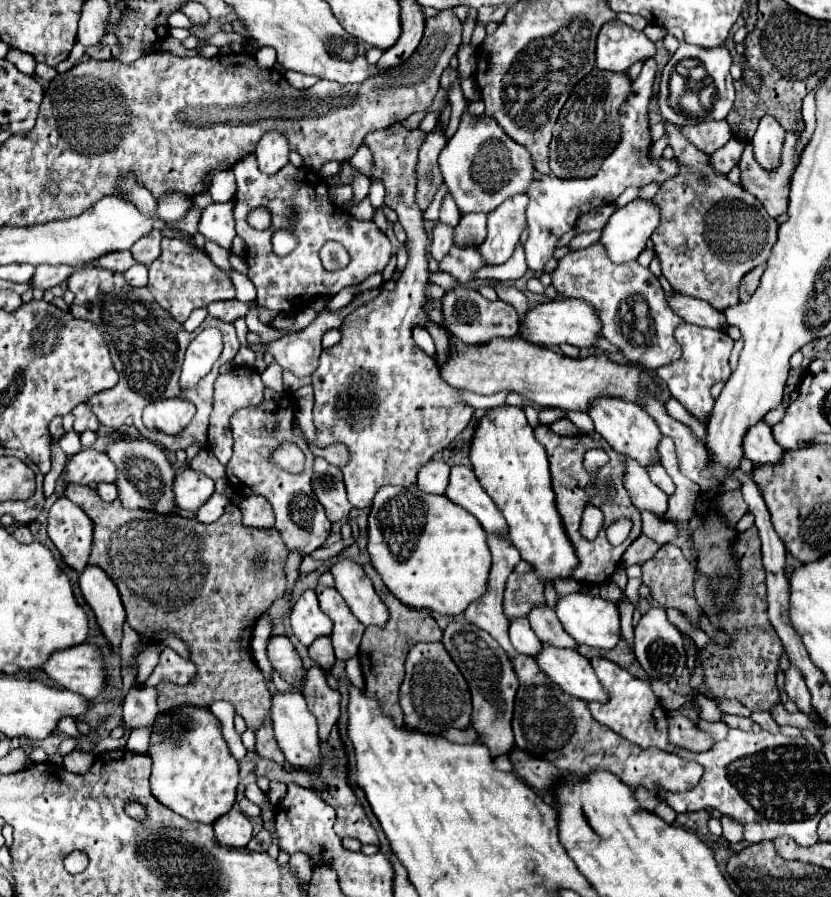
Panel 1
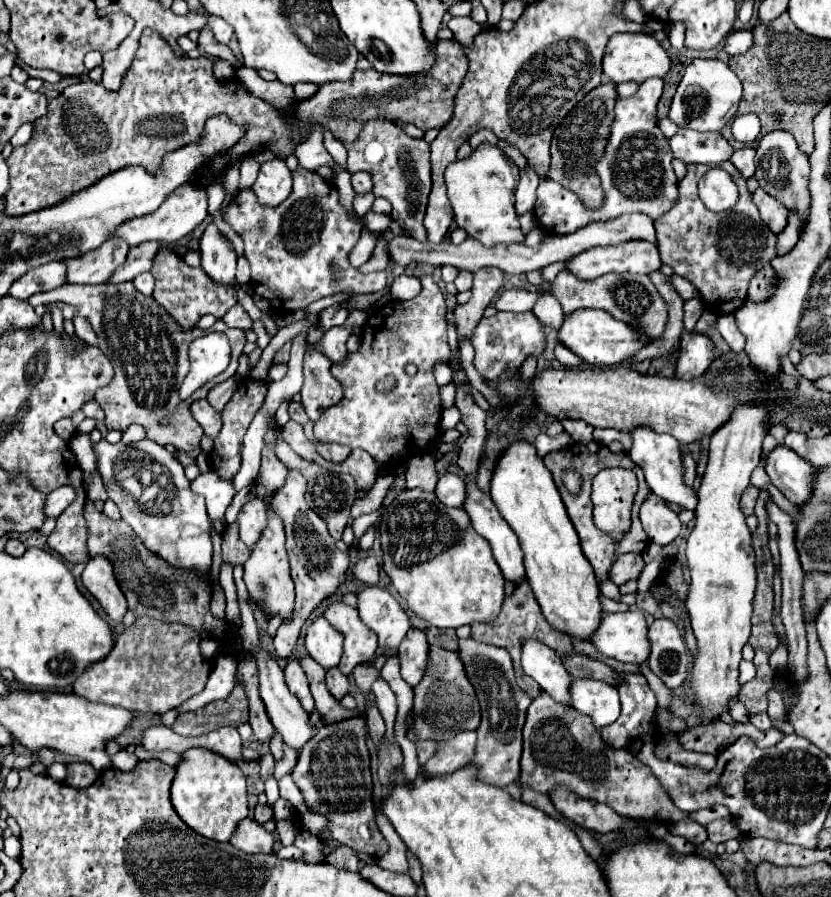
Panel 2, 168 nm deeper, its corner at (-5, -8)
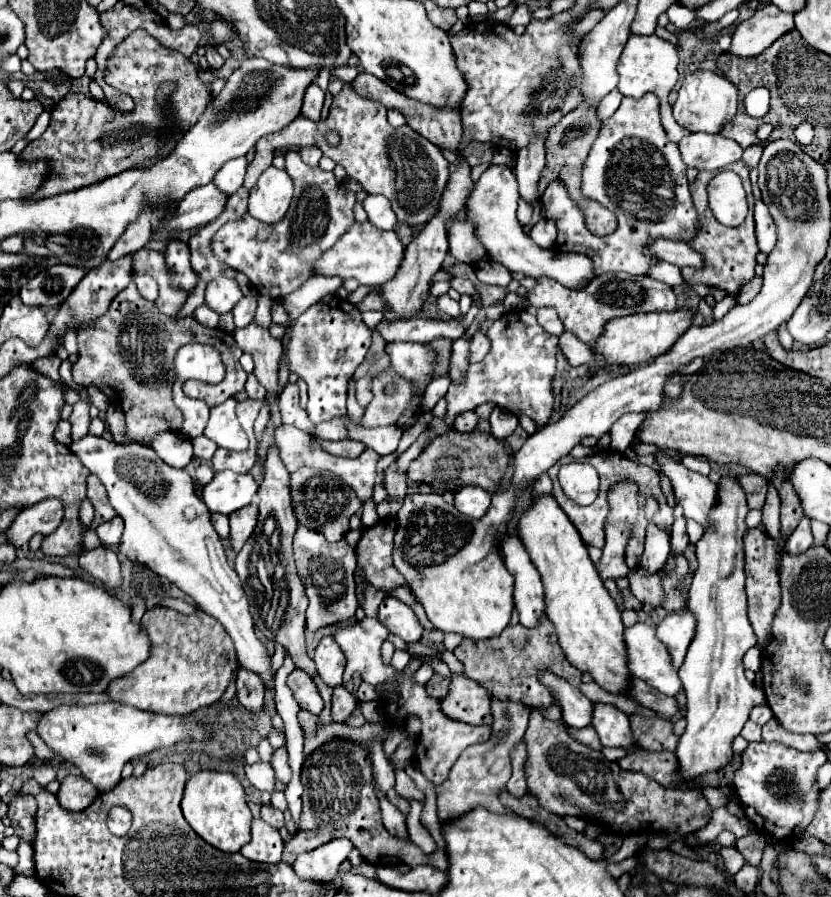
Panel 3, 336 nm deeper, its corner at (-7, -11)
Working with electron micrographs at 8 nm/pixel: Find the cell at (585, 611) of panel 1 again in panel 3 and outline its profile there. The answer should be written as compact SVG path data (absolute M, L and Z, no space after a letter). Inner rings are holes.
M636 622L634 626L624 628L624 642L628 670L662 694L676 696L682 684L674 666L670 666L668 650L656 638L654 628L648 622Z

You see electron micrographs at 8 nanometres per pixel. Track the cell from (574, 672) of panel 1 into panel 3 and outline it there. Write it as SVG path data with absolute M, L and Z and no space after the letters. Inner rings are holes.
M594 702L592 726L598 732L604 746L622 746L630 750L634 744L632 734L630 734L628 716L612 704Z

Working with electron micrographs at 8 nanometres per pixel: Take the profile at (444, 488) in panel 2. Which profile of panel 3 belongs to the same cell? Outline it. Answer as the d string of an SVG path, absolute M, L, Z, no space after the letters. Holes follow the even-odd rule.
M464 486L454 494L454 508L470 518L482 518L490 506L490 492L478 486Z

